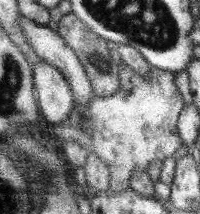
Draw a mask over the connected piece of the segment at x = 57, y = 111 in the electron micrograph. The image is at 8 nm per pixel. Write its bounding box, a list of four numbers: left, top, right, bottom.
[26,55,74,125]

